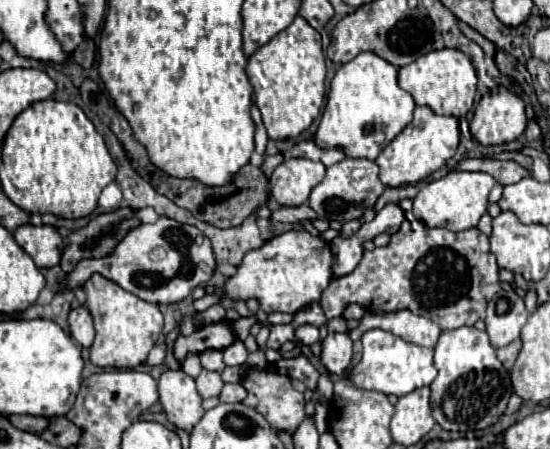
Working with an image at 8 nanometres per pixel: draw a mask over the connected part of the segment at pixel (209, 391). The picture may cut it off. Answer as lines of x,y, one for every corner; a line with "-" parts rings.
201,370
201,374
197,376
197,390
203,398
211,398
211,396
219,396
221,388
223,388
223,380
219,372
211,372
211,370

